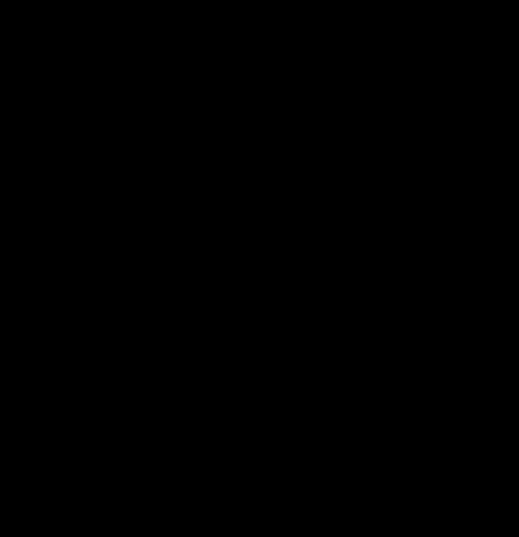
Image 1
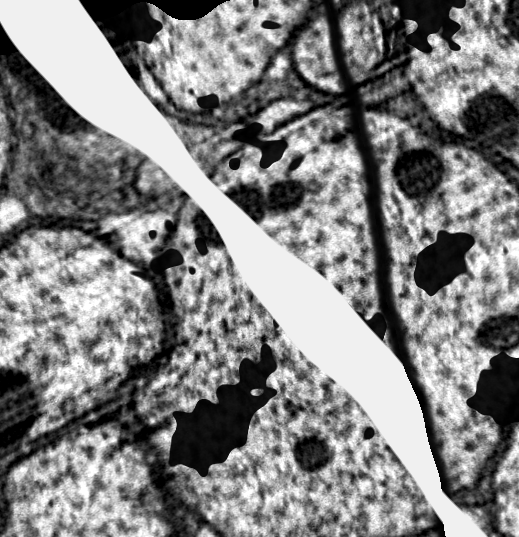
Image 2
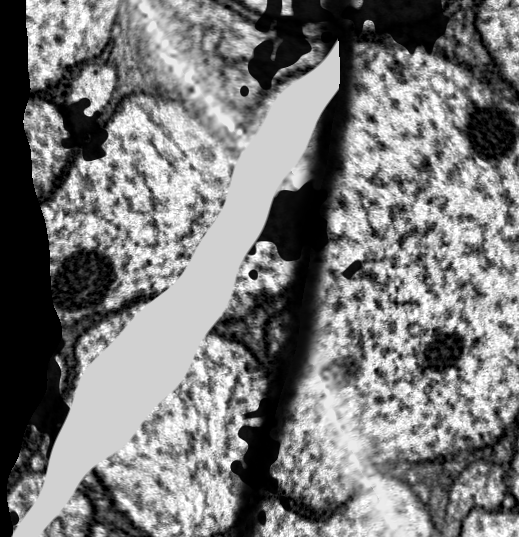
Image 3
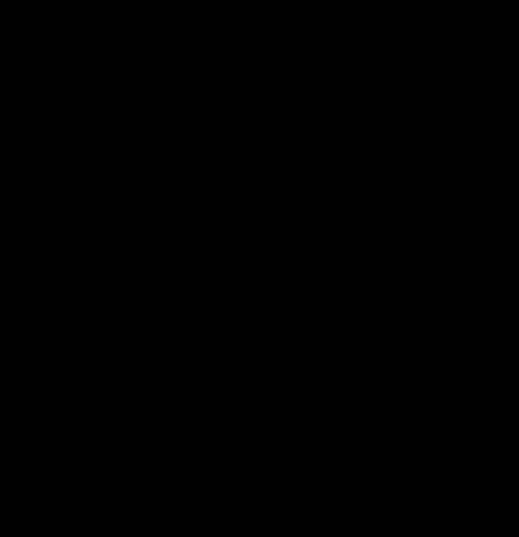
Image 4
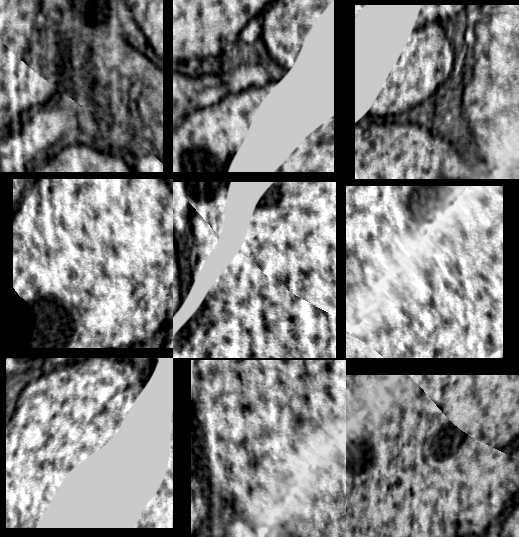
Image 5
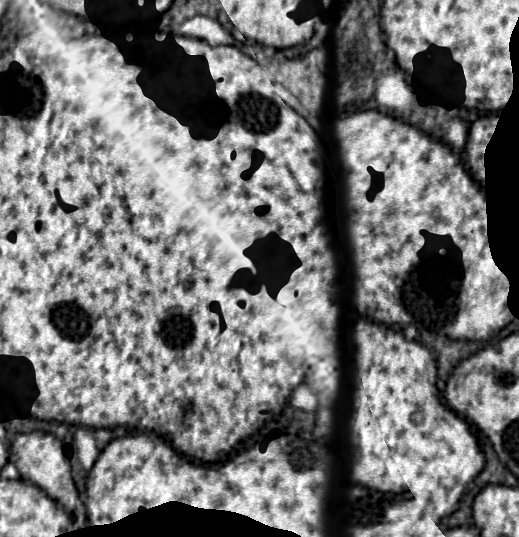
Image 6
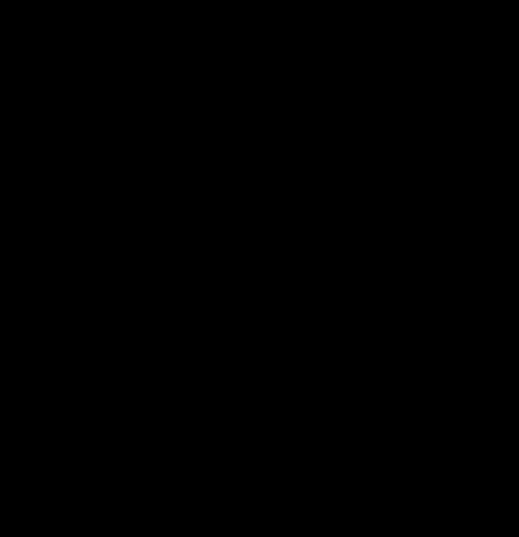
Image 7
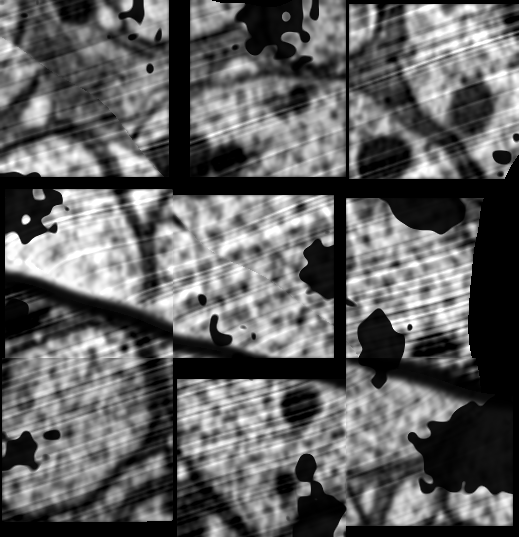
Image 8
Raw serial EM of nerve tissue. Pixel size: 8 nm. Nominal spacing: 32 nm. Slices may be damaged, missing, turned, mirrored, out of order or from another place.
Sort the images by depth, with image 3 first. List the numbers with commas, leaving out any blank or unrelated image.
3, 5, 2, 6, 8

